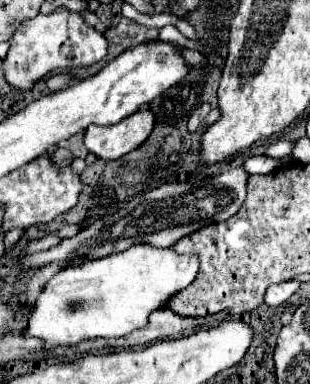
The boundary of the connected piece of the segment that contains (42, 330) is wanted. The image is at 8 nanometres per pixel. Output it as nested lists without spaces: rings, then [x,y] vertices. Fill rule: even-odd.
[[[133,245],[123,253],[111,253],[103,259],[93,259],[83,265],[67,267],[51,277],[33,305],[29,325],[23,335],[39,337],[45,341],[45,349],[55,349],[59,345],[73,345],[83,339],[95,337],[125,337],[131,331],[143,327],[151,309],[159,309],[169,297],[185,289],[197,275],[199,261],[193,255],[179,255],[171,249],[155,249],[151,245]]]

